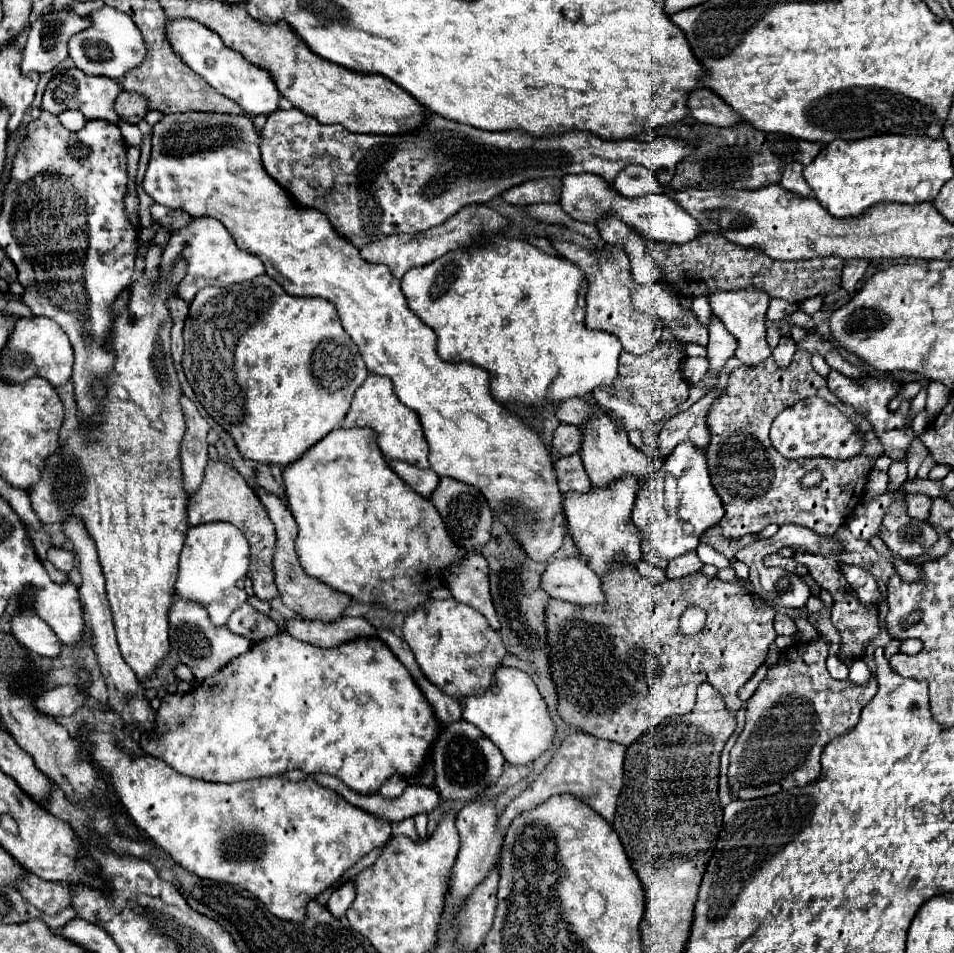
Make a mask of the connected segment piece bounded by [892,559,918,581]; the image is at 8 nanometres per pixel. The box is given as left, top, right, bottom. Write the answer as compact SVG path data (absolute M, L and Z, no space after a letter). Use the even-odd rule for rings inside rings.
M892 561L894 563L894 567L898 569L898 573L904 577L904 579L908 579L908 581L914 581L916 577L918 577L918 567L914 565L914 563L906 563L906 561Z

